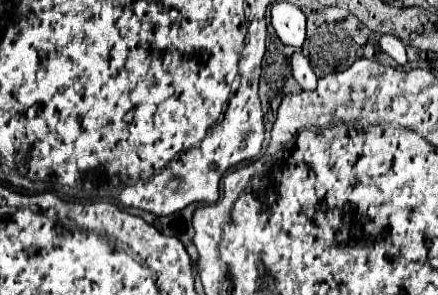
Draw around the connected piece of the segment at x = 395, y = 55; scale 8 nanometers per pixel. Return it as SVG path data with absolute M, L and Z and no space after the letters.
M382 35L380 49L386 55L390 55L392 59L396 59L398 65L406 65L406 61L408 61L406 59L406 47L404 47L404 43L398 37L394 37L394 35Z

